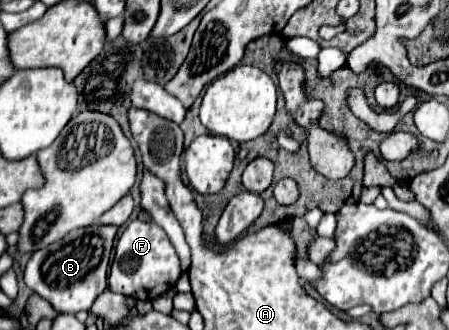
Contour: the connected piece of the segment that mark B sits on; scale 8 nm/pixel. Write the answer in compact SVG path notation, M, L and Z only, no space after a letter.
M91 224L89 228L79 228L51 244L49 248L37 250L23 272L25 284L45 298L57 312L77 314L79 310L91 310L95 298L107 288L107 268L113 248L113 238L117 226Z

